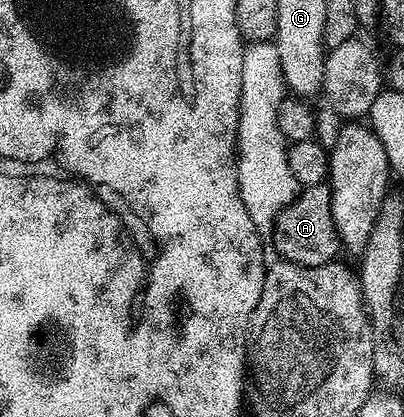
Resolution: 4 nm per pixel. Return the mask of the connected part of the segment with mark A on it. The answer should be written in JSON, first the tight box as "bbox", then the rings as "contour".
{"bbox":[274,184,342,267],"contour":[[[327,184],[309,185],[299,190],[298,196],[285,206],[276,217],[274,238],[281,258],[290,263],[306,267],[329,264],[342,246],[336,235],[336,224],[332,221],[332,190]]]}

